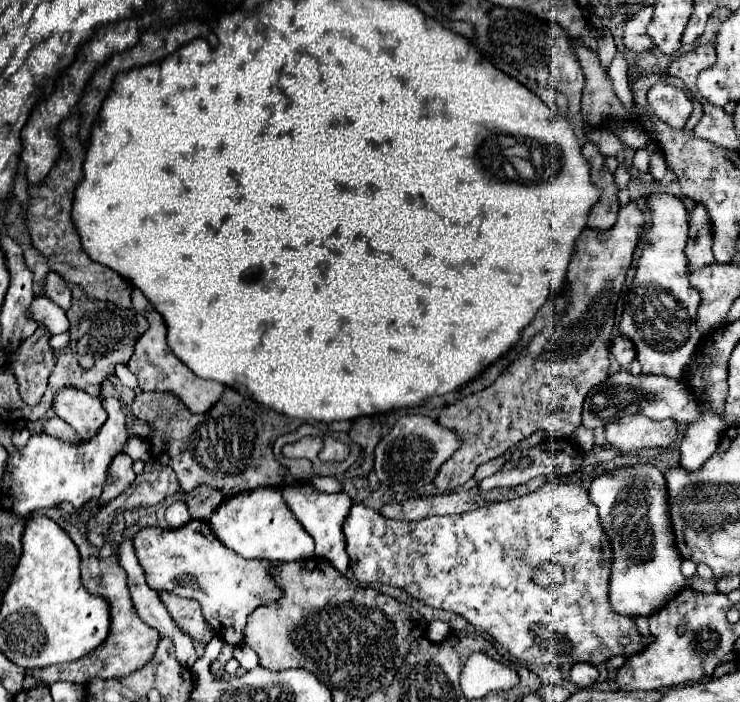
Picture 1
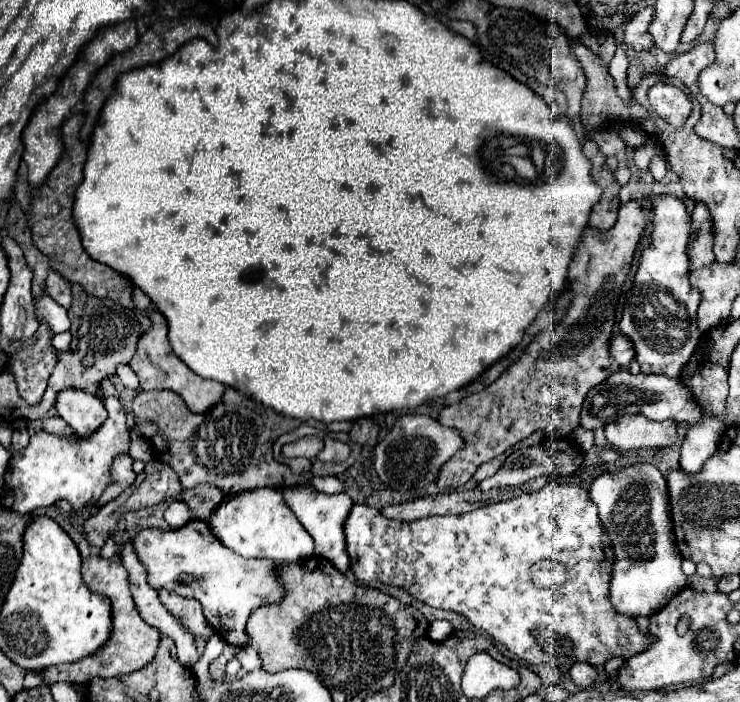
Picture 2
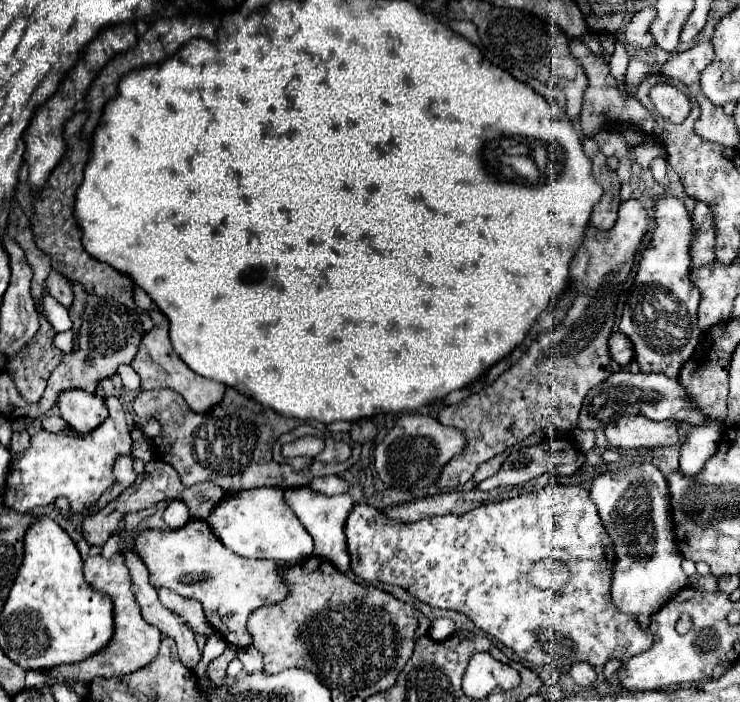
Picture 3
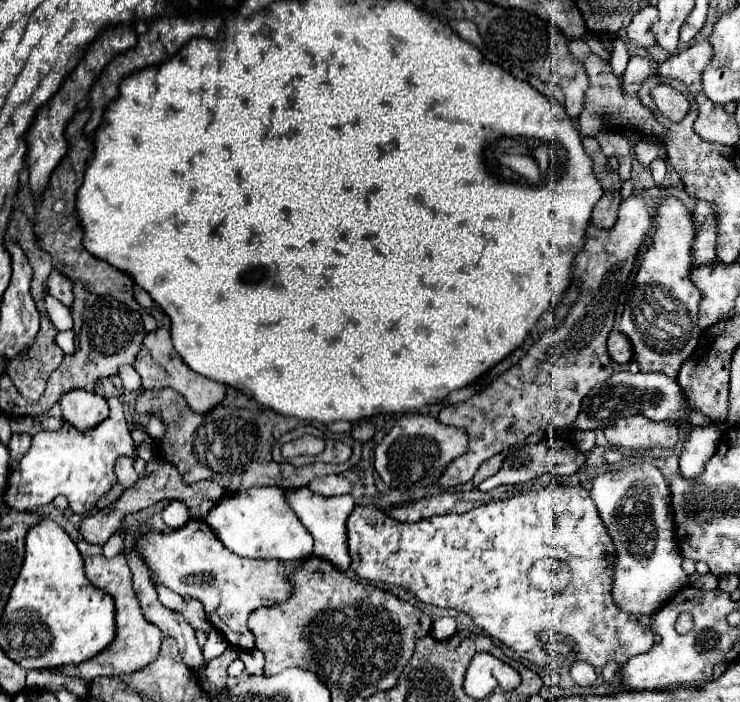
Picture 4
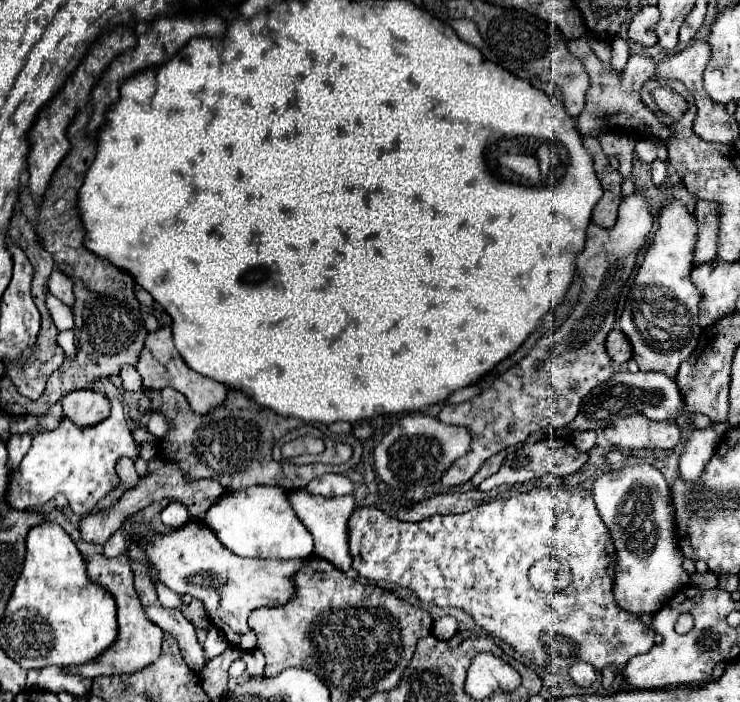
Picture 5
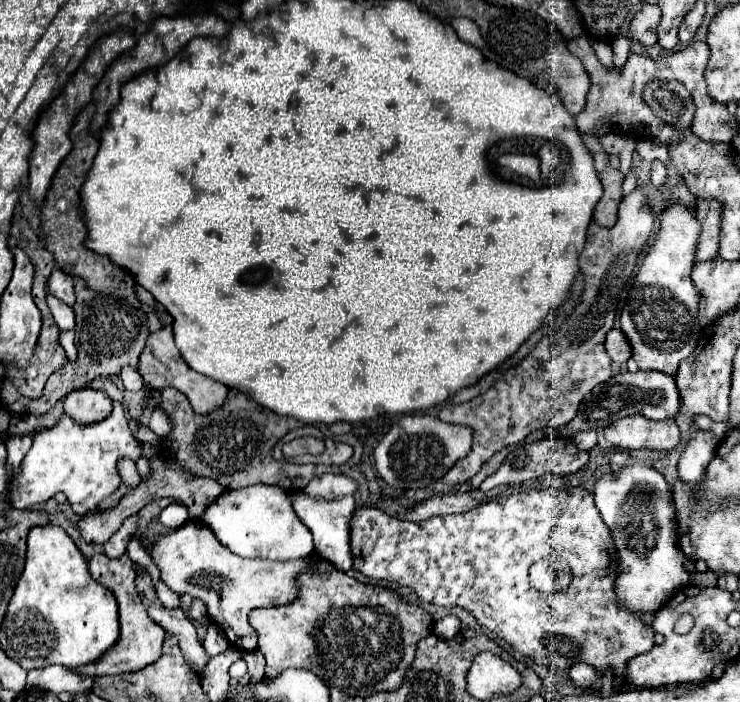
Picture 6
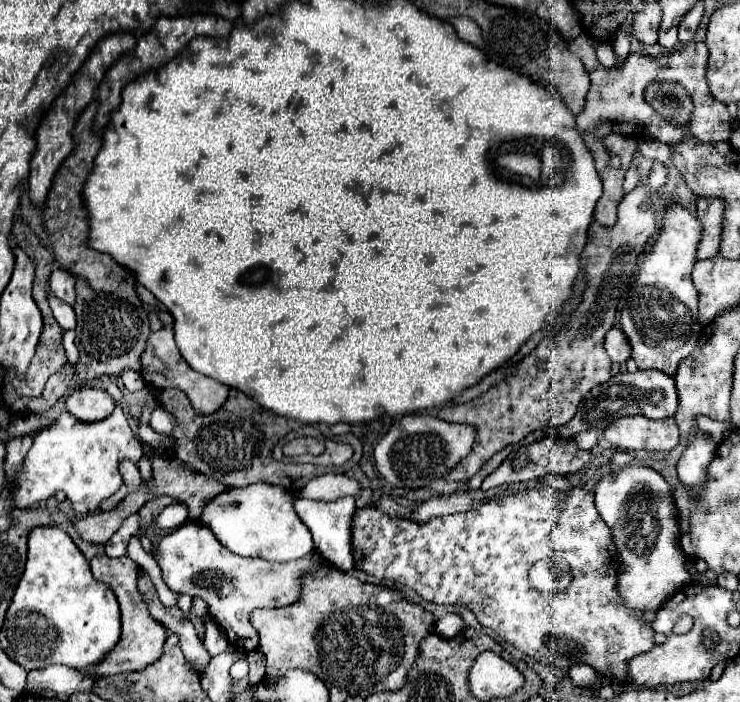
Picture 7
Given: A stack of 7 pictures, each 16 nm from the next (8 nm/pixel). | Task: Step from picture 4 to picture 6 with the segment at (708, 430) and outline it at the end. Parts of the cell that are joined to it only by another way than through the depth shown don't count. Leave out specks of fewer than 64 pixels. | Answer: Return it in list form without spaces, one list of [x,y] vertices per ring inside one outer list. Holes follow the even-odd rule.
[[[696,430],[692,438],[688,440],[680,462],[678,462],[678,474],[684,482],[700,482],[708,462],[716,454],[716,436],[710,430]]]

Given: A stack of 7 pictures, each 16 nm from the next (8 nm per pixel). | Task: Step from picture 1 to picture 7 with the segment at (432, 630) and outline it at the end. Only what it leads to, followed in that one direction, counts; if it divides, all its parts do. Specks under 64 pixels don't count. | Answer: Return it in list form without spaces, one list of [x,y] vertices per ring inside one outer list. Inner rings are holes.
[[[448,614],[446,618],[442,618],[442,620],[438,620],[436,622],[436,630],[434,630],[434,634],[438,634],[438,636],[442,636],[442,638],[454,638],[460,630],[462,630],[462,626],[464,626],[464,622],[462,622],[462,618],[460,616],[456,616],[456,614]]]

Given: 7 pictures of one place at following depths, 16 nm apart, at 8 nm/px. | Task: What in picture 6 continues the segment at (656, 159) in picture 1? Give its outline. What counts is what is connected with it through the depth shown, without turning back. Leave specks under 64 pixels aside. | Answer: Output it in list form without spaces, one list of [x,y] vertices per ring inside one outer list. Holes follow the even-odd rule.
[[[654,160],[652,162],[652,186],[650,188],[660,188],[664,182],[666,182],[666,166],[660,162],[660,160]]]

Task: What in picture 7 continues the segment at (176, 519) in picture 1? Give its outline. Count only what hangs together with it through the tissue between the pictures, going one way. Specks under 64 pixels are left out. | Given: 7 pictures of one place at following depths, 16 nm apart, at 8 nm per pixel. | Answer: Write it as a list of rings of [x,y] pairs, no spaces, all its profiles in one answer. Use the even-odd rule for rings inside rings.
[[[170,504],[166,506],[158,516],[156,516],[156,526],[158,528],[176,528],[182,526],[188,518],[188,508],[184,504]]]

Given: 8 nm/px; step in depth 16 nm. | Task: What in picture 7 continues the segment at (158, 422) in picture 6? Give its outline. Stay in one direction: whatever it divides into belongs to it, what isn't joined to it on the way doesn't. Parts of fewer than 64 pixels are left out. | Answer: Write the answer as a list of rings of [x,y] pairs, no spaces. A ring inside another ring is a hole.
[[[158,406],[158,408],[152,412],[149,425],[150,428],[152,428],[154,432],[158,432],[158,434],[170,434],[170,432],[174,430],[174,426],[176,426],[176,420],[174,420],[174,416],[172,416],[170,412],[166,412],[164,408]]]

